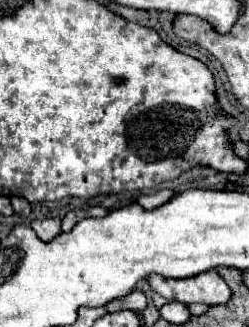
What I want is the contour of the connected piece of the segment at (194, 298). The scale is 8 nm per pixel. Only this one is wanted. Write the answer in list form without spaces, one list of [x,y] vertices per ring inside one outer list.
[[[217,270],[203,272],[199,276],[191,276],[187,280],[169,280],[163,276],[147,278],[151,288],[167,300],[175,300],[181,304],[225,304],[231,298],[231,290],[225,280],[217,274]]]

